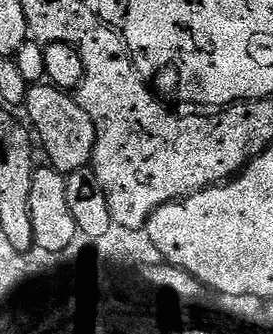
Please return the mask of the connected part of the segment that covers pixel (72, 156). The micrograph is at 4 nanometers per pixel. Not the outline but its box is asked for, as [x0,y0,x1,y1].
[23,83,96,174]

